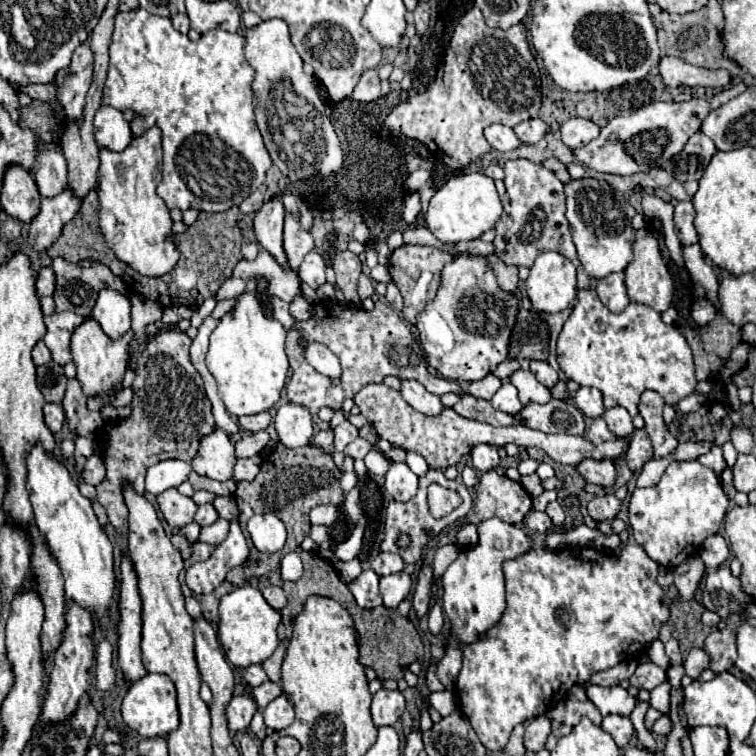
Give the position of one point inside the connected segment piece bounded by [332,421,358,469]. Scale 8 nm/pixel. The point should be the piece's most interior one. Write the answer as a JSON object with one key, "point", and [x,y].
{"point":[345,432]}

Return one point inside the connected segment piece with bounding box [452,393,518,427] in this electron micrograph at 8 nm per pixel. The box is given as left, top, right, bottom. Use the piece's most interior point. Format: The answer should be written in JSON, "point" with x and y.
{"point":[470,407]}

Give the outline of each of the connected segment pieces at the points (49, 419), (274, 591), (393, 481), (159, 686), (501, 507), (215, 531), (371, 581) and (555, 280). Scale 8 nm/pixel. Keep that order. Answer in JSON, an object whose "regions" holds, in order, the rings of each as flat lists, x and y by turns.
{"regions":[[[46,403,44,405,44,419,46,419,46,425,52,433,58,433,64,425,64,409,62,405,56,405,56,403]],[[270,585,270,587,262,589,262,595,264,595,264,599,266,599,274,609,278,609,278,611,284,609,284,605,286,605,286,595,284,595,282,587]],[[392,463,386,473,386,491,396,501,408,501,416,495,418,477,410,471,406,463]],[[148,673,140,681,132,683,124,701,122,701,122,719,124,723,140,733,142,737,164,737,170,731,178,729,180,715,178,715,178,701,176,701,176,687,168,675]],[[488,471,480,477,476,487,476,503,466,515,468,523,480,523,488,517,500,517,506,523,520,525,526,513,532,509,532,497,520,483]],[[218,519,216,523,212,523,212,525,208,525,208,527,202,527,202,531,200,531,200,541,216,547,218,543,222,543,222,541,226,539,226,535,228,535,228,521]],[[366,569,366,571,362,571,362,575,358,579,354,579,348,585,360,607,374,609,374,607,382,605,382,597,380,597,380,591,378,591,378,581,380,581,380,577,372,569]],[[562,253,538,255,526,279,526,293,538,311,556,313,574,303,576,267]]]}

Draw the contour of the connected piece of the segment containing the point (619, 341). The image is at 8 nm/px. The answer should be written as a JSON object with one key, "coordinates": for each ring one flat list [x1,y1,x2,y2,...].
{"coordinates":[[594,287,578,291,578,303,564,323,556,353,568,379,600,389,606,409,620,405,632,417,638,415,636,407,646,389,658,391,668,405,676,405,694,393,698,383,692,373,692,349,676,327,666,325,658,311,642,303,630,303,626,311,616,315,600,303]]}

